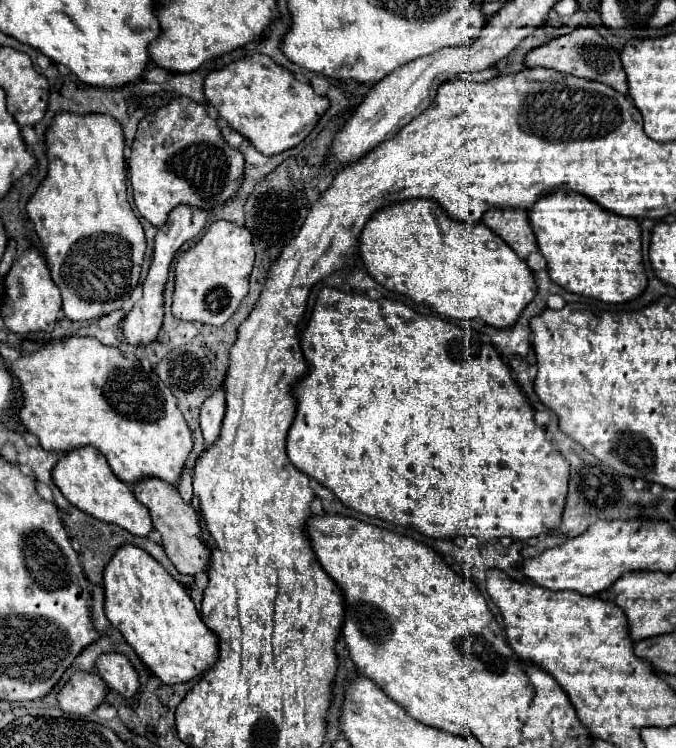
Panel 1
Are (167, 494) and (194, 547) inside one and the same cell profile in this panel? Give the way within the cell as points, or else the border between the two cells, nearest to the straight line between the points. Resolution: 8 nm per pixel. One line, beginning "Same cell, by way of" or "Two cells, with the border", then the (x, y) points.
Same cell, by way of (189, 546)

